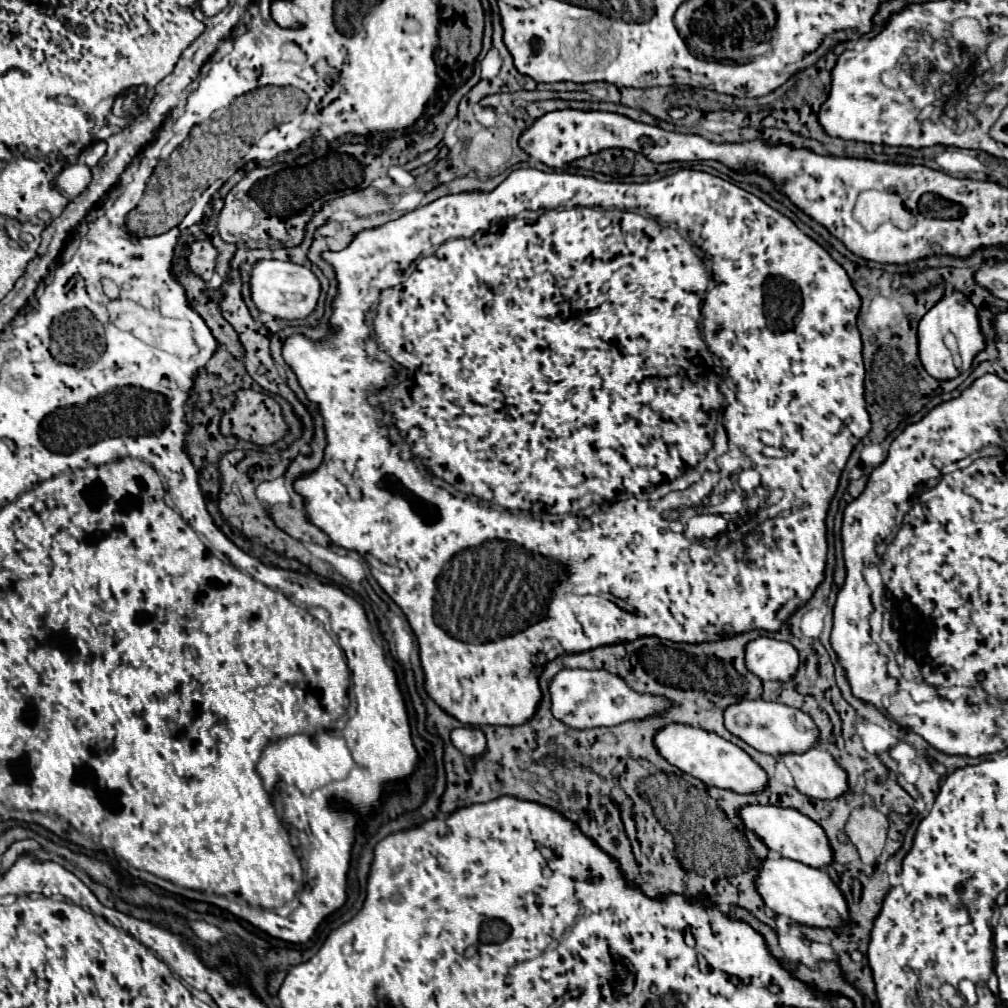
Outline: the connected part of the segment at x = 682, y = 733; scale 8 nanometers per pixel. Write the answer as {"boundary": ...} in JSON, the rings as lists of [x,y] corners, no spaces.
{"boundary":[[[670,724],[670,726],[664,726],[662,730],[658,730],[658,734],[654,736],[654,742],[656,742],[660,754],[670,764],[674,764],[682,772],[702,780],[708,786],[734,790],[738,794],[762,794],[762,790],[766,790],[768,774],[742,748],[720,738],[714,732],[684,726],[684,724]]]}

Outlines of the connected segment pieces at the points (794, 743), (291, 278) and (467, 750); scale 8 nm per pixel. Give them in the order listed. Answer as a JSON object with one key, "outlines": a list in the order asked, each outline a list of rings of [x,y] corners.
{"outlines":[[[[744,700],[738,704],[732,704],[726,708],[724,714],[726,728],[742,738],[746,744],[756,748],[758,752],[772,754],[772,756],[784,756],[784,754],[804,754],[812,746],[820,742],[820,732],[814,724],[814,720],[792,706],[778,704],[778,702],[766,702],[766,700]]],[[[260,260],[252,266],[250,274],[252,284],[252,300],[258,310],[272,314],[274,318],[282,320],[300,320],[308,318],[320,298],[320,280],[316,274],[300,264],[294,262],[280,262],[280,260]]],[[[456,728],[450,734],[452,744],[466,756],[466,758],[478,758],[486,754],[486,736],[478,728]]]]}

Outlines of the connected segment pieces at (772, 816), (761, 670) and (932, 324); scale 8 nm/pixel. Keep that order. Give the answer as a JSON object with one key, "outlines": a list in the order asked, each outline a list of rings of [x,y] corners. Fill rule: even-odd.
{"outlines":[[[[744,806],[740,812],[748,830],[756,832],[770,852],[802,862],[812,868],[826,868],[834,860],[834,850],[830,850],[830,842],[822,826],[818,826],[812,818],[800,814],[794,808],[778,808],[778,806]]],[[[760,636],[746,646],[746,666],[762,680],[788,682],[798,670],[798,650],[772,636]]],[[[952,292],[946,294],[922,320],[918,326],[918,340],[920,340],[920,360],[926,368],[926,372],[936,378],[936,380],[952,380],[956,376],[960,376],[964,370],[968,370],[972,366],[972,360],[986,348],[984,336],[980,332],[978,326],[978,310],[974,308],[974,304],[962,294],[962,292]],[[952,332],[958,340],[958,352],[962,358],[962,368],[958,370],[954,366],[954,358],[952,352],[946,348],[944,344],[944,336]]]]}

